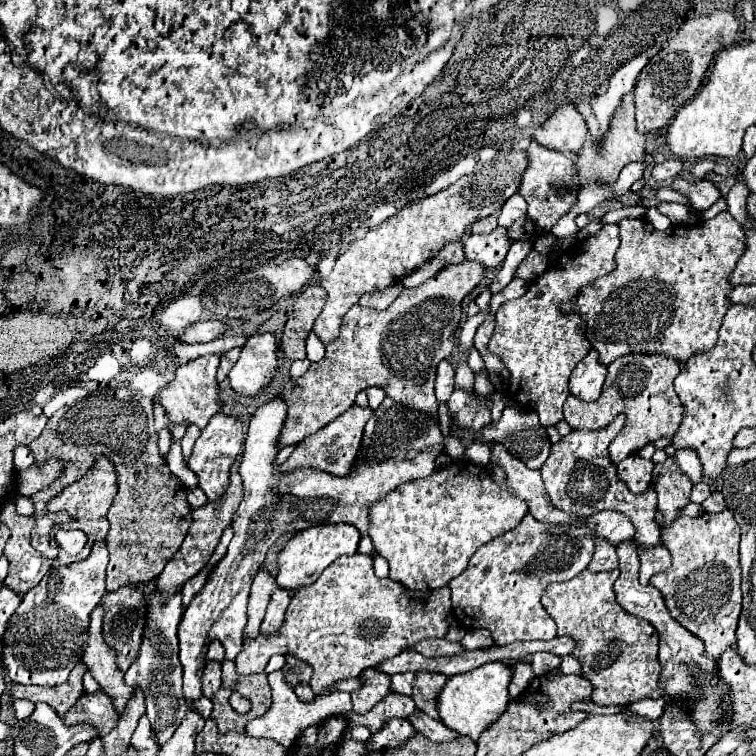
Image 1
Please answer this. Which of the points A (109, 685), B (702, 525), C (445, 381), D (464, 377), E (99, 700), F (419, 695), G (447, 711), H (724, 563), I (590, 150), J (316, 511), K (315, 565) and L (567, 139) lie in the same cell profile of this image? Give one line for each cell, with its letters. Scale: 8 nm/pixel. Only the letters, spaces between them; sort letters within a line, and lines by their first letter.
A
B H
C
D
E
F
G
I
J
K
L

